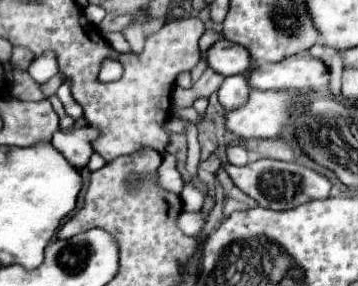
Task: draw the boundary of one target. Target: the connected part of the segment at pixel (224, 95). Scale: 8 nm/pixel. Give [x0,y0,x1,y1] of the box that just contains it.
[219,76,249,110]

